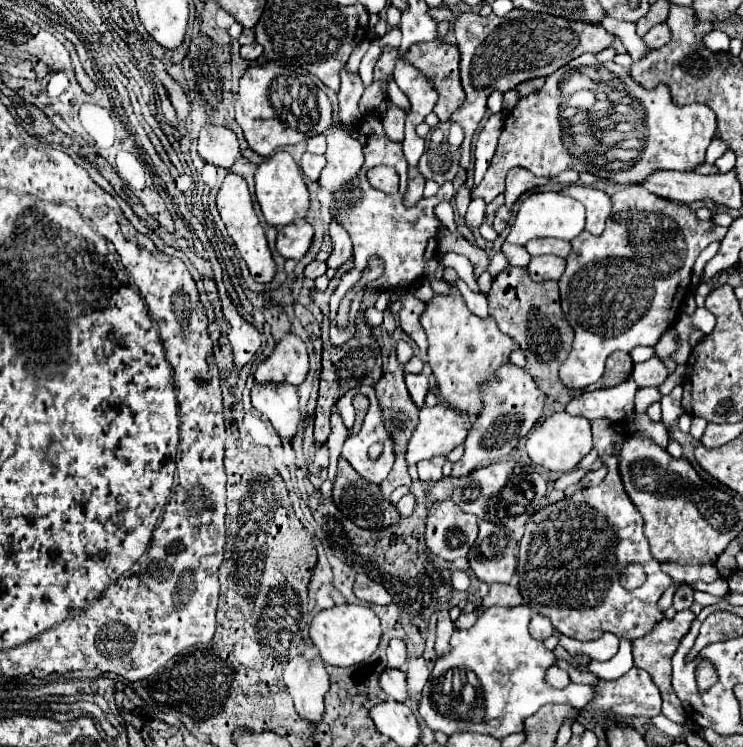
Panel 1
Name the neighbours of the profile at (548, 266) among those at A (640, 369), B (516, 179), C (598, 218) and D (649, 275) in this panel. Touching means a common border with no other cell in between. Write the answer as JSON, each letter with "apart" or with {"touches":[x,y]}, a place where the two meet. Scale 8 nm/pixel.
{"A":"apart","B":"apart","C":"apart","D":{"touches":[564,269]}}

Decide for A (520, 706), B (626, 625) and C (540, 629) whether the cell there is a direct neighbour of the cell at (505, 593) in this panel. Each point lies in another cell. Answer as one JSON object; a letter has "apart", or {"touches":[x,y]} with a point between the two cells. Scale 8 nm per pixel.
{"A":{"touches":[503,606]},"B":{"touches":[520,594]},"C":"apart"}

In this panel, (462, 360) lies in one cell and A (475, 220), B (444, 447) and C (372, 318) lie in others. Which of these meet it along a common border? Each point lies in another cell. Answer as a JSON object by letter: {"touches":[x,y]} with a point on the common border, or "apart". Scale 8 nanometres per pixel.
{"A":"apart","B":{"touches":[454,408]},"C":"apart"}

